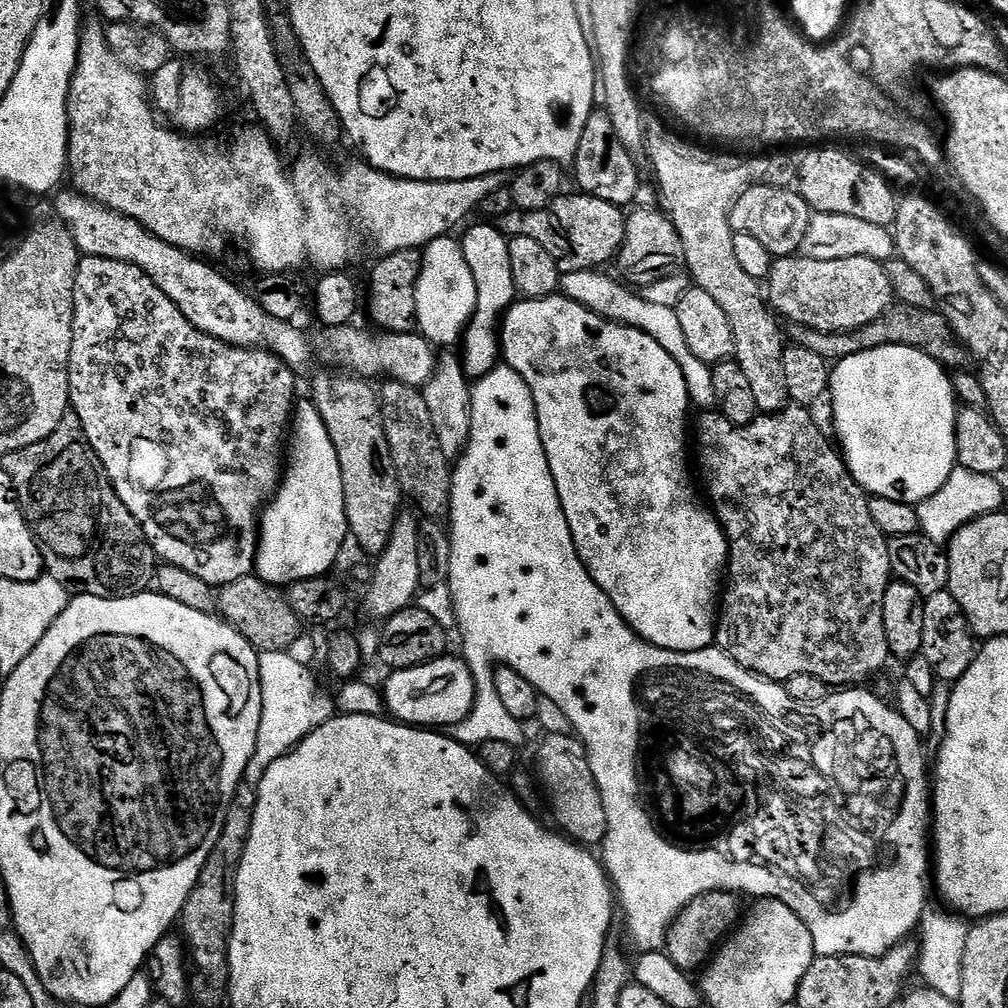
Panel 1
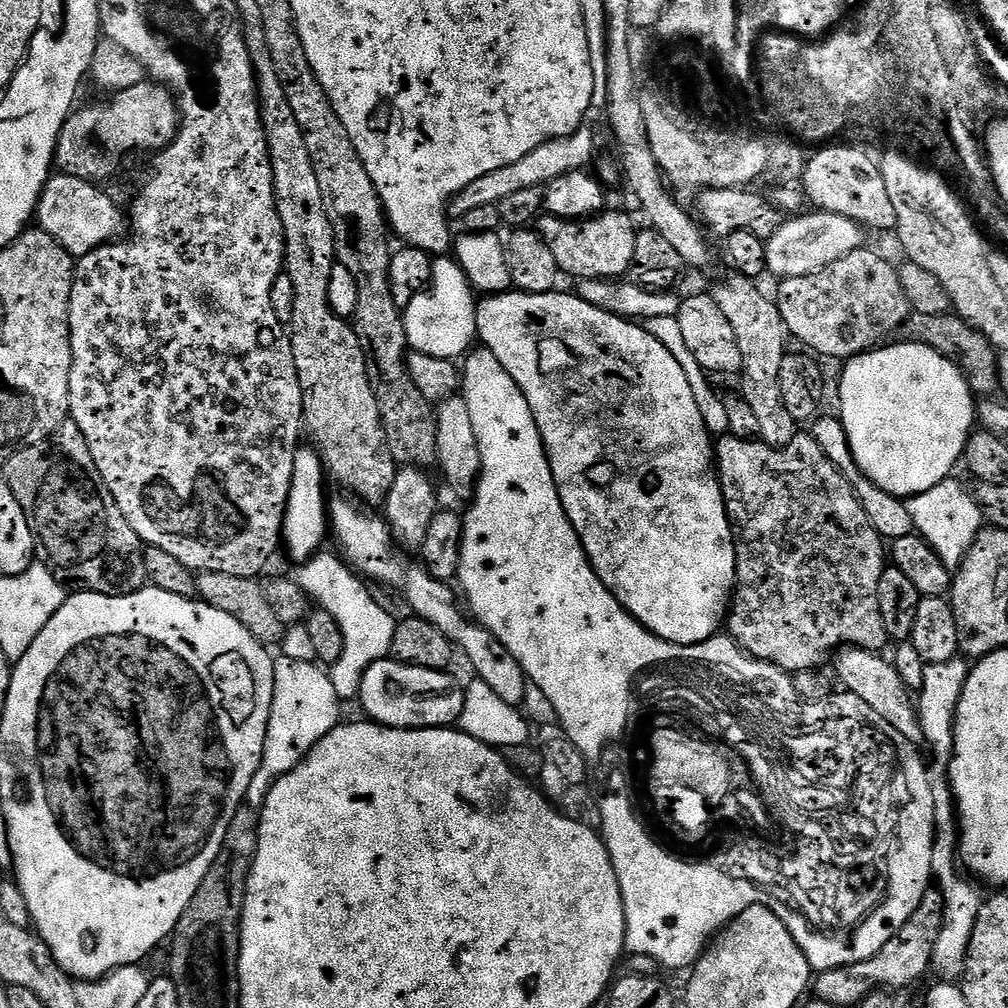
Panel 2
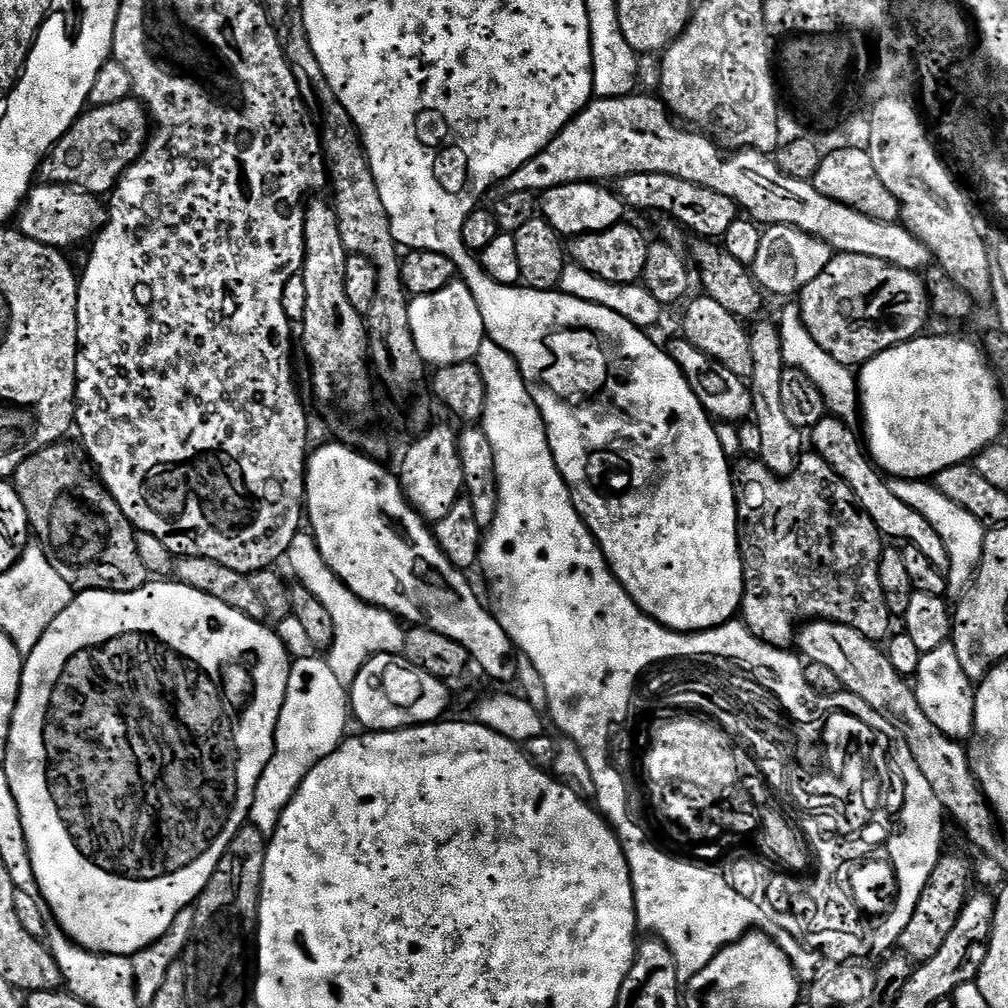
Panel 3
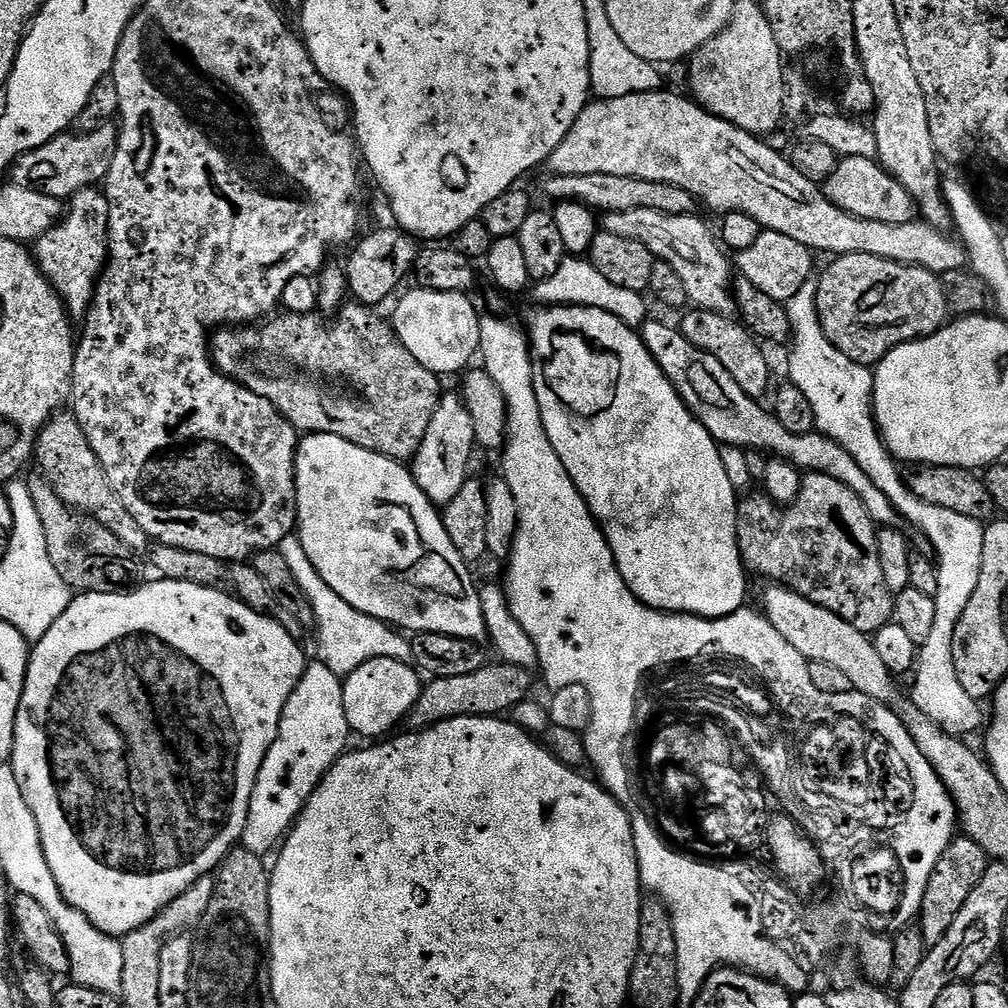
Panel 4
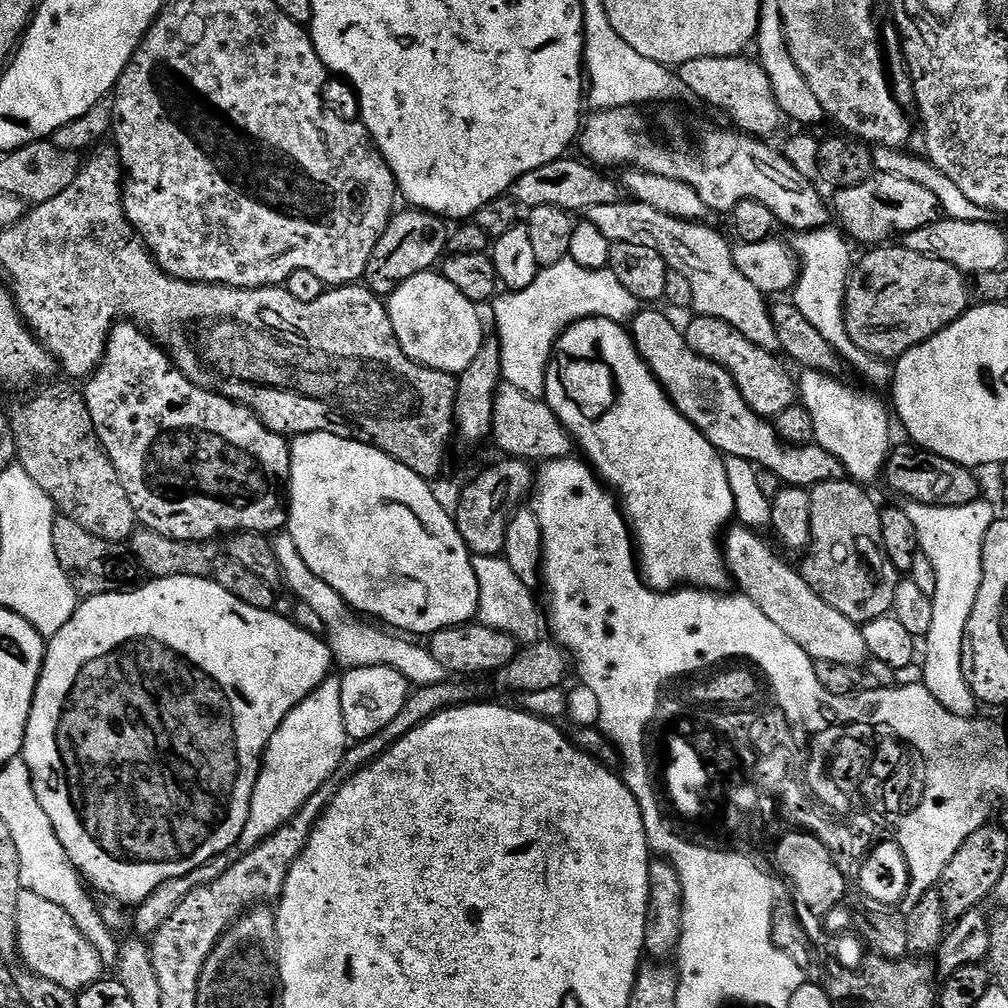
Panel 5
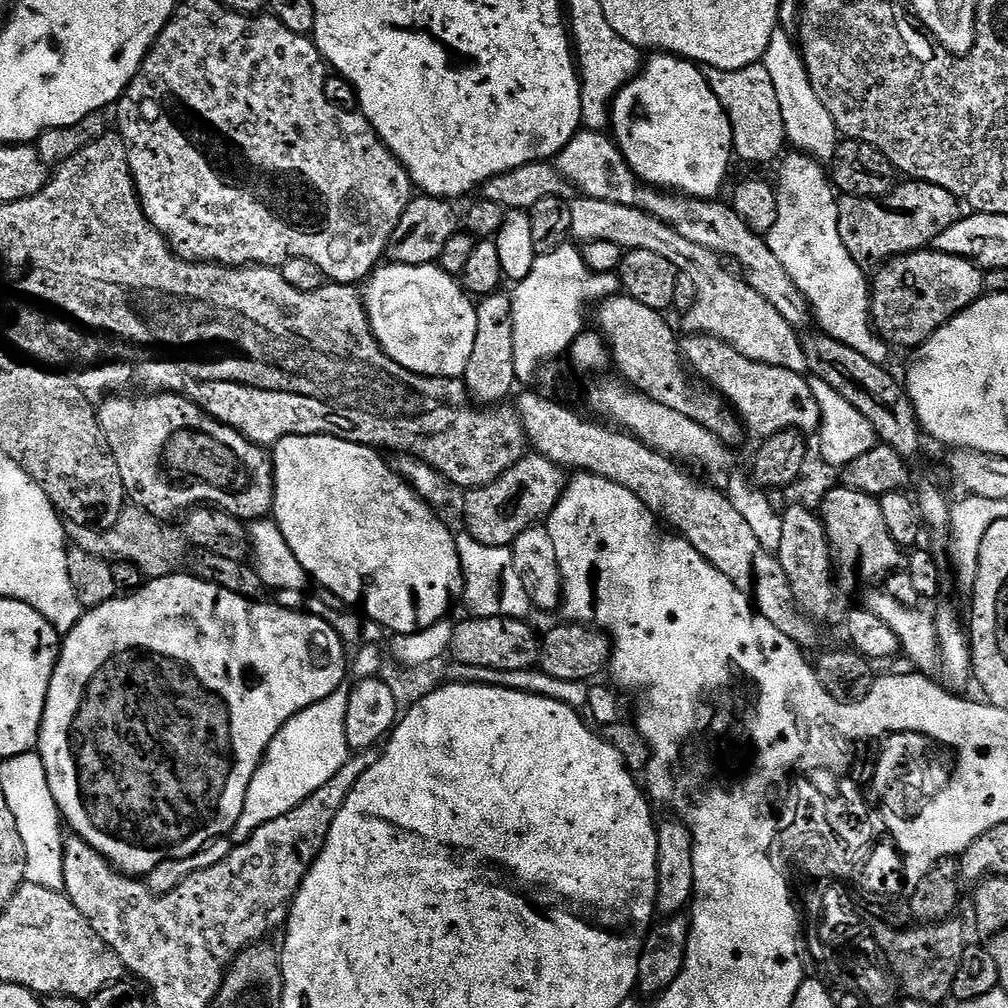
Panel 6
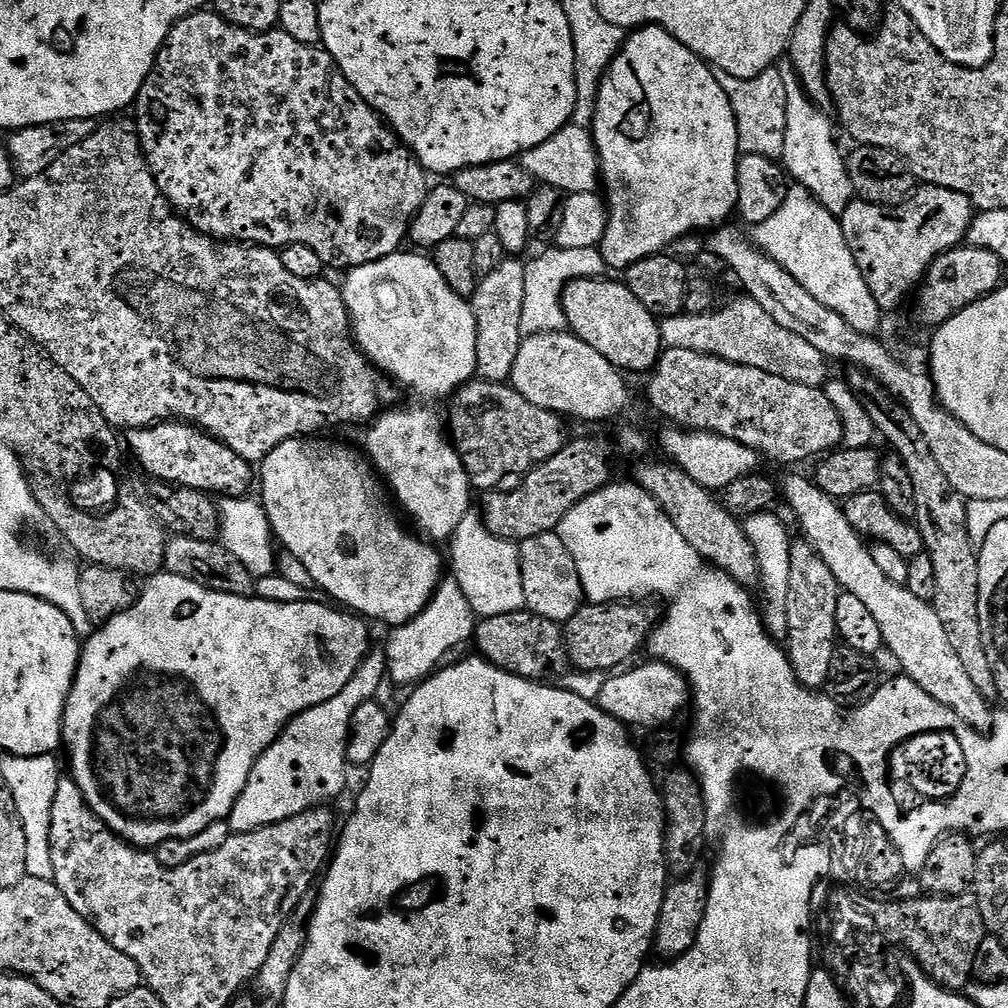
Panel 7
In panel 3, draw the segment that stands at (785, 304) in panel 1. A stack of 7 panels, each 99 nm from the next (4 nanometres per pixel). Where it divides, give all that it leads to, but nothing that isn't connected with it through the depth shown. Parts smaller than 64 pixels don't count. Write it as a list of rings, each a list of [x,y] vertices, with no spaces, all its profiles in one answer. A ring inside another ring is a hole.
[[[841,252],[833,255],[822,274],[799,291],[798,307],[810,338],[814,338],[814,342],[818,342],[818,346],[822,346],[822,350],[834,358],[834,362],[849,366],[862,366],[894,346],[915,340],[925,331],[924,323],[930,320],[928,290],[923,279],[915,272],[882,262],[882,258],[866,258],[866,254]]]

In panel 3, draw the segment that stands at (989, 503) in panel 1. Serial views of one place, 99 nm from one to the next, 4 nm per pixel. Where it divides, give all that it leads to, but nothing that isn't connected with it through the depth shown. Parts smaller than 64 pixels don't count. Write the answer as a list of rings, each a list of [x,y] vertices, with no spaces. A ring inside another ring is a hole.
[[[899,478],[891,481],[892,493],[906,506],[918,510],[921,521],[928,524],[936,531],[938,539],[944,543],[944,552],[948,555],[948,568],[946,567],[946,579],[948,581],[948,592],[954,594],[963,593],[964,589],[972,582],[972,577],[976,575],[976,569],[980,566],[982,550],[984,549],[985,525],[981,524],[974,514],[962,510],[946,494],[939,492],[931,483],[923,479],[902,480]]]

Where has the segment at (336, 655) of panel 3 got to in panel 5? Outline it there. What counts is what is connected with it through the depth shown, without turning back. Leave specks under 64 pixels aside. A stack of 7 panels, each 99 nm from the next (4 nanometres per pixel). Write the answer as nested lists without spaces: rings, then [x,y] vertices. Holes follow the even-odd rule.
[[[277,535],[272,540],[272,548],[276,551],[281,570],[284,571],[283,583],[288,584],[289,590],[287,591],[301,605],[304,603],[324,623],[325,630],[323,631],[326,633],[328,647],[332,649],[332,659],[339,667],[341,664],[341,669],[386,666],[398,670],[398,674],[405,676],[409,685],[416,688],[449,679],[450,673],[442,666],[442,662],[435,660],[434,654],[428,651],[423,643],[412,638],[405,638],[400,634],[393,634],[375,623],[361,619],[329,584],[322,582],[322,578],[315,576],[310,566],[302,562],[302,554],[298,554],[298,546],[294,546],[292,536]],[[363,622],[368,624],[363,624]]]

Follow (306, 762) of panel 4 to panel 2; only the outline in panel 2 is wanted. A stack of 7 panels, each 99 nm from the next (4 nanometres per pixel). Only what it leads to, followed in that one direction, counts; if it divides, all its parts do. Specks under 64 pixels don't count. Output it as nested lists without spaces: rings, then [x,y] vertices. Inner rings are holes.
[[[284,655],[275,661],[274,698],[266,730],[266,746],[262,762],[248,787],[246,800],[249,805],[263,805],[274,782],[294,770],[294,766],[298,766],[310,750],[314,750],[316,743],[341,723],[340,708],[342,701],[338,694],[334,694],[331,675],[319,663],[295,661]]]

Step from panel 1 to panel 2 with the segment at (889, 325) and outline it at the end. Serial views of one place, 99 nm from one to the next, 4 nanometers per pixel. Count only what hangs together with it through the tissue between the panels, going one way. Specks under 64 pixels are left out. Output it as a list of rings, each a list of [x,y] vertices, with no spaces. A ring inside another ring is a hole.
[[[912,312],[908,320],[901,326],[899,333],[901,341],[910,344],[921,344],[938,350],[947,360],[952,360],[960,367],[961,372],[968,380],[968,386],[980,398],[988,398],[997,391],[1000,382],[1000,360],[996,348],[986,334],[974,330],[961,316],[952,312],[946,314],[918,314]]]

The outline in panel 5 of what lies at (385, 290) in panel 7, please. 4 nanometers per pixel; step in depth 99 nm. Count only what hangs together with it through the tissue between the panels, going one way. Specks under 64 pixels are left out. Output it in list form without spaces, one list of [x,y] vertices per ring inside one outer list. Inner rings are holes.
[[[439,271],[419,272],[414,274],[414,278],[406,278],[406,282],[402,282],[390,293],[386,303],[394,334],[402,350],[414,362],[424,364],[427,368],[453,374],[462,373],[466,366],[470,366],[470,362],[474,362],[482,342],[486,339],[484,324],[480,321],[481,309],[469,302],[462,290],[450,286],[450,282],[446,282],[446,278]]]

